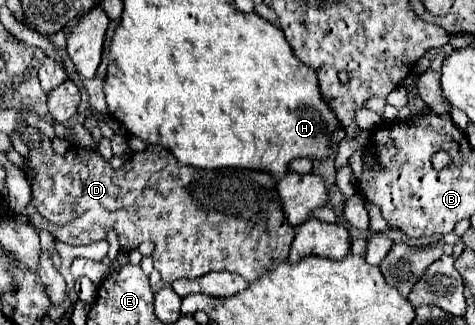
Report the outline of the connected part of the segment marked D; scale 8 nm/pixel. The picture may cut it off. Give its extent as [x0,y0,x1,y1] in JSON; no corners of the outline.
[16,138,294,284]

